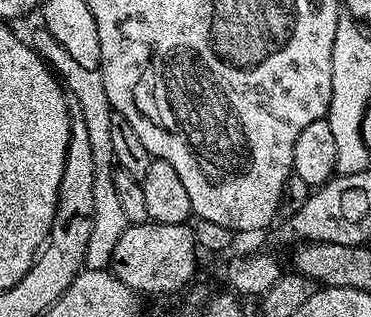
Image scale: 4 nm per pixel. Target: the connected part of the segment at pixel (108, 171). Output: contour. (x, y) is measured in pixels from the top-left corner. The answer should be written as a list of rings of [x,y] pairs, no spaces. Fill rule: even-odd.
[[[37,27],[33,34],[27,37],[33,50],[40,57],[45,58],[45,64],[53,70],[58,81],[61,82],[66,94],[75,102],[76,112],[83,115],[83,123],[87,123],[87,139],[91,142],[91,156],[95,158],[95,211],[91,223],[91,239],[87,243],[85,268],[109,269],[113,263],[115,247],[123,231],[130,225],[127,215],[123,215],[123,203],[119,203],[119,194],[115,192],[113,182],[113,147],[111,143],[111,119],[113,108],[107,99],[107,90],[103,88],[100,69],[82,67],[44,27]],[[77,100],[77,105],[76,101]]]

